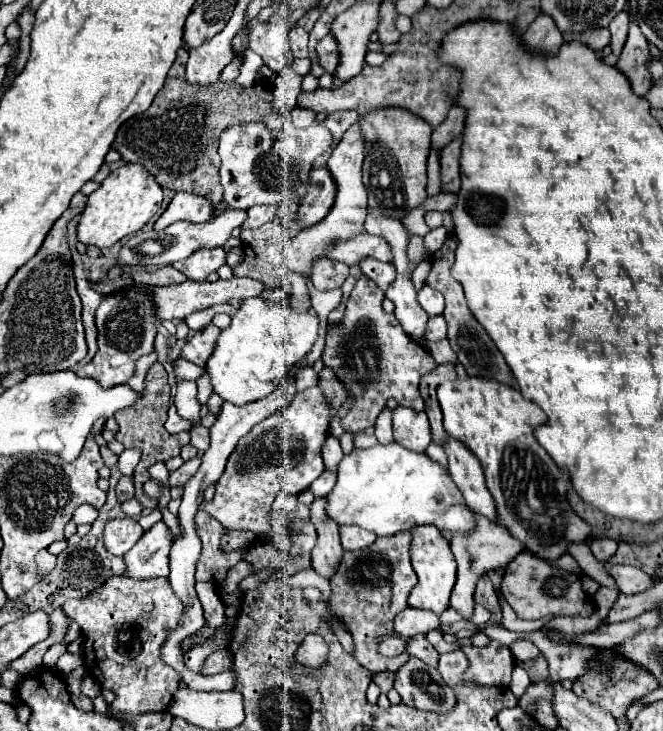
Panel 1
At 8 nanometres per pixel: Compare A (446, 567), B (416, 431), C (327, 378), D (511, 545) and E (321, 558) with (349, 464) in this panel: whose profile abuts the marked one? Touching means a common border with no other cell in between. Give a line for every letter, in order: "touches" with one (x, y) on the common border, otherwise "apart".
A: touches (424, 524)
B: touches (408, 448)
C: apart
D: touches (471, 531)
E: touches (327, 513)

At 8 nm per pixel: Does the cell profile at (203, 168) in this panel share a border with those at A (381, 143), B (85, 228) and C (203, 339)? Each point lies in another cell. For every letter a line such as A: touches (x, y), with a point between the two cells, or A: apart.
A: apart
B: touches (148, 171)
C: apart

